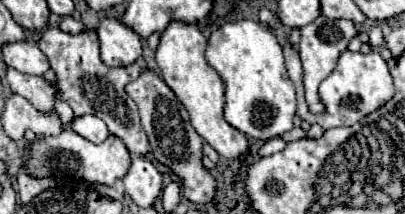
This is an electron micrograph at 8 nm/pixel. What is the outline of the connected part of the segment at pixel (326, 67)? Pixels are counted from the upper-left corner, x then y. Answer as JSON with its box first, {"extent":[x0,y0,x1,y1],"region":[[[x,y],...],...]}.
{"extent":[300,18,358,114],"region":[[[316,18],[312,24],[300,28],[300,60],[302,60],[302,70],[304,70],[304,88],[306,88],[306,100],[308,100],[308,108],[314,114],[324,112],[324,104],[320,104],[320,96],[318,96],[318,86],[320,82],[332,74],[332,68],[336,68],[336,60],[340,56],[340,52],[344,52],[348,48],[348,42],[358,34],[356,26],[350,20],[330,20],[330,18]]]}

